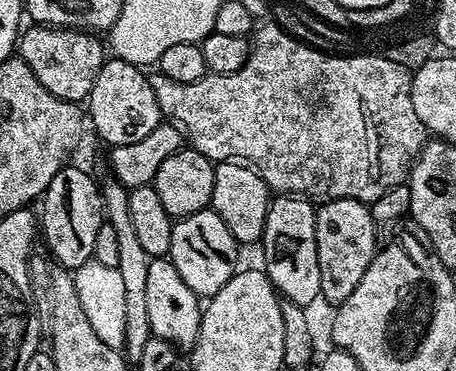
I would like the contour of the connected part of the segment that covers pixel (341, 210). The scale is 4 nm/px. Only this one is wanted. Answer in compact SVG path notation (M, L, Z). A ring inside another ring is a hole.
M334 199L323 202L316 211L316 238L318 239L318 271L322 271L321 298L329 301L332 307L338 307L354 287L362 283L366 267L374 260L378 252L376 245L378 230L372 210L363 201L354 199Z

